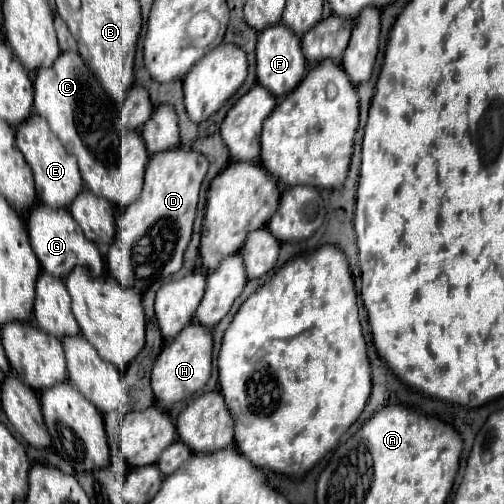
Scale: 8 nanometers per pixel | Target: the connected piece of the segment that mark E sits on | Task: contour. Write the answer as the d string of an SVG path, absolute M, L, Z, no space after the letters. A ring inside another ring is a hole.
M36 112L24 120L18 130L16 130L16 146L20 148L20 152L24 154L26 162L30 164L32 172L34 172L34 182L36 182L36 194L38 200L50 208L66 208L72 204L74 196L78 196L78 192L82 190L82 176L78 172L76 160L74 156L70 156L66 152L66 148L62 148L62 142L58 140L58 136L54 136L54 132L50 132L46 120L42 120L42 116L38 116Z

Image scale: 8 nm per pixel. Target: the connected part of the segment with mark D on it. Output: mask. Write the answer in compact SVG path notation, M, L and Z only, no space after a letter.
M174 148L174 152L162 152L162 156L152 156L152 160L146 166L144 188L138 200L130 204L116 218L116 238L106 254L108 272L122 288L132 288L138 294L144 294L144 290L148 290L154 282L162 278L170 278L182 268L184 252L192 236L192 224L194 224L196 204L198 204L198 190L206 176L206 170L208 170L208 160L190 148Z

